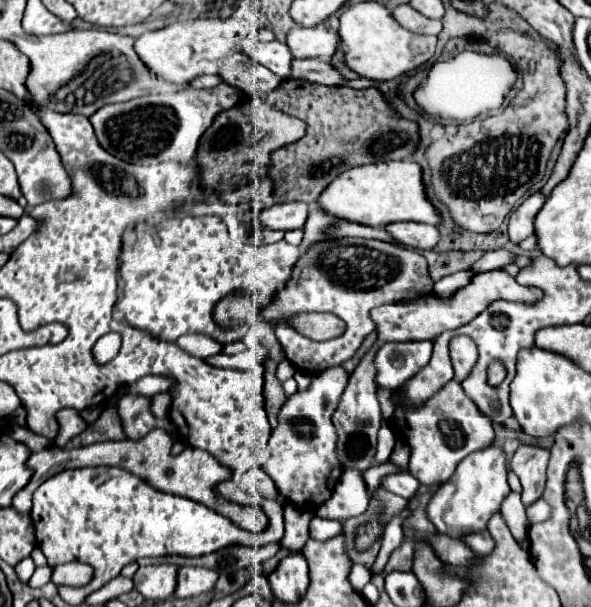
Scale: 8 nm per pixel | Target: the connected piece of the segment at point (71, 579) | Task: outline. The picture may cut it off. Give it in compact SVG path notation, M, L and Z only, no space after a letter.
M64 563L54 567L52 581L66 587L84 587L92 581L92 573L92 567L86 563Z

